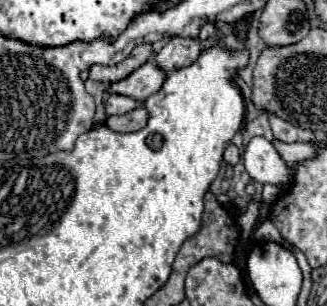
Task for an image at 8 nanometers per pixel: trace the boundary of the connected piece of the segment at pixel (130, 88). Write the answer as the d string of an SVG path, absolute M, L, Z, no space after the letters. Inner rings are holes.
M145 63L141 65L137 71L133 71L129 77L111 83L107 87L107 93L119 93L119 95L127 95L135 101L145 101L149 95L157 93L165 81L165 73L161 69L157 69L155 63Z

